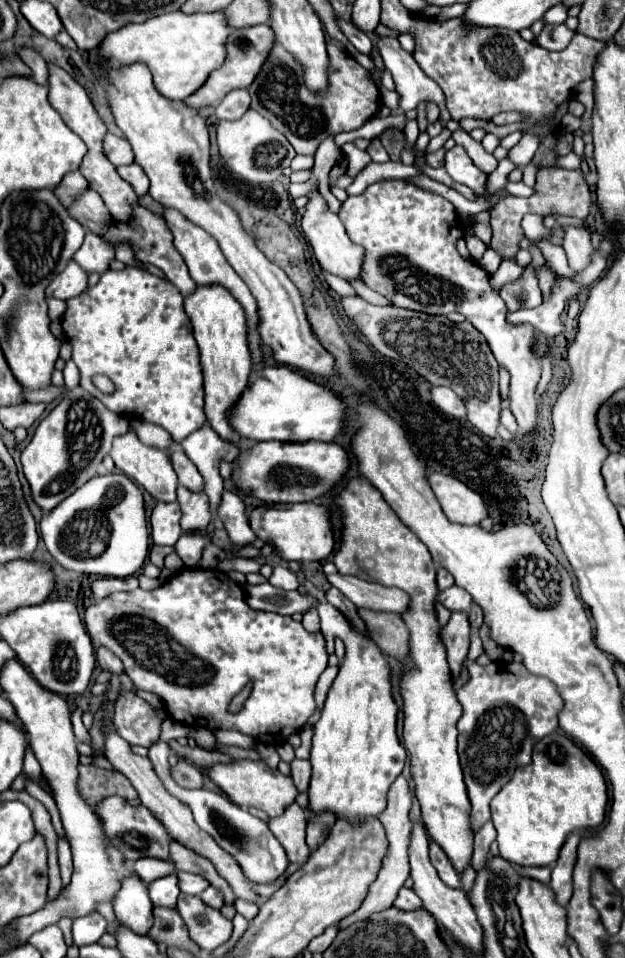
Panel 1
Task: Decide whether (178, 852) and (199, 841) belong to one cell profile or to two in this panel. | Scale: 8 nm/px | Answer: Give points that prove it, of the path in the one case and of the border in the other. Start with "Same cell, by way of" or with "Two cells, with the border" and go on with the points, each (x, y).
Two cells, with the border (175, 840), (210, 860), (217, 869), (217, 872), (222, 877), (225, 877), (225, 880), (228, 880), (229, 886), (231, 886)

